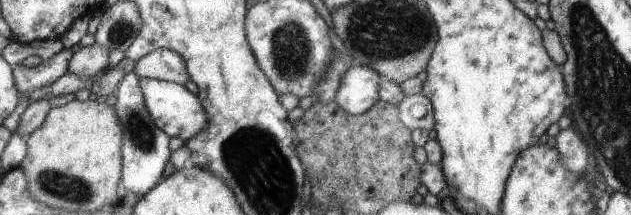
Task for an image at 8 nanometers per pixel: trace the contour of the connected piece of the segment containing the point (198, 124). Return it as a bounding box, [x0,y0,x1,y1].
[140,78,208,143]

